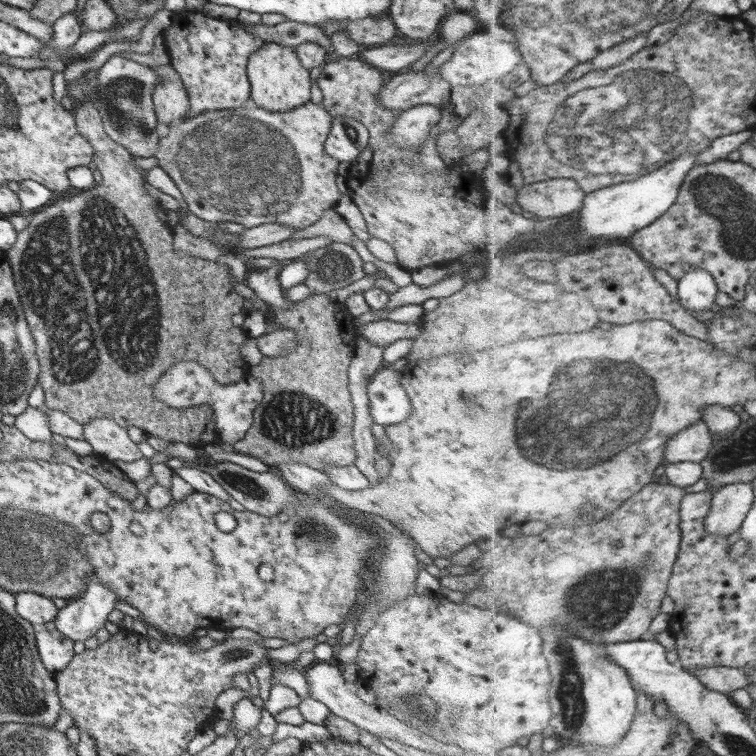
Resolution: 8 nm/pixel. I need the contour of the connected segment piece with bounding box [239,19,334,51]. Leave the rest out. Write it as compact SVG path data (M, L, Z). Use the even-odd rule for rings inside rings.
M285 20L274 26L261 22L258 25L247 25L239 22L248 32L261 38L265 43L276 43L282 46L297 47L305 42L315 42L325 50L333 51L331 37L326 36L321 27Z

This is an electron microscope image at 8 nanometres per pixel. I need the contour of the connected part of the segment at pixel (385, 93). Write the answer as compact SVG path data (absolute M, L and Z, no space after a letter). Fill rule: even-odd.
M426 70L423 72L409 71L407 74L398 74L394 78L386 80L382 91L376 95L376 98L378 98L380 106L394 112L407 111L422 104L432 104L432 106L443 108L450 104L451 86L443 80L439 71L434 72L433 75Z

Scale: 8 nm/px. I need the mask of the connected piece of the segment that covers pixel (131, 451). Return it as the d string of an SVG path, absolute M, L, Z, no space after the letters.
M111 418L92 419L83 424L83 433L93 452L110 461L134 462L143 457L136 443L128 437L127 429Z

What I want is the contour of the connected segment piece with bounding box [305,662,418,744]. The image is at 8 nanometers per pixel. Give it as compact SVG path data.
M316 662L306 669L306 682L308 682L308 697L315 698L323 702L330 710L332 715L342 717L343 719L353 722L357 727L363 728L368 732L386 738L394 738L394 740L402 740L406 744L414 744L414 740L418 738L416 730L404 726L400 720L388 713L386 708L378 707L377 705L369 705L364 703L358 697L350 683L344 679L343 672L338 669L338 666Z

